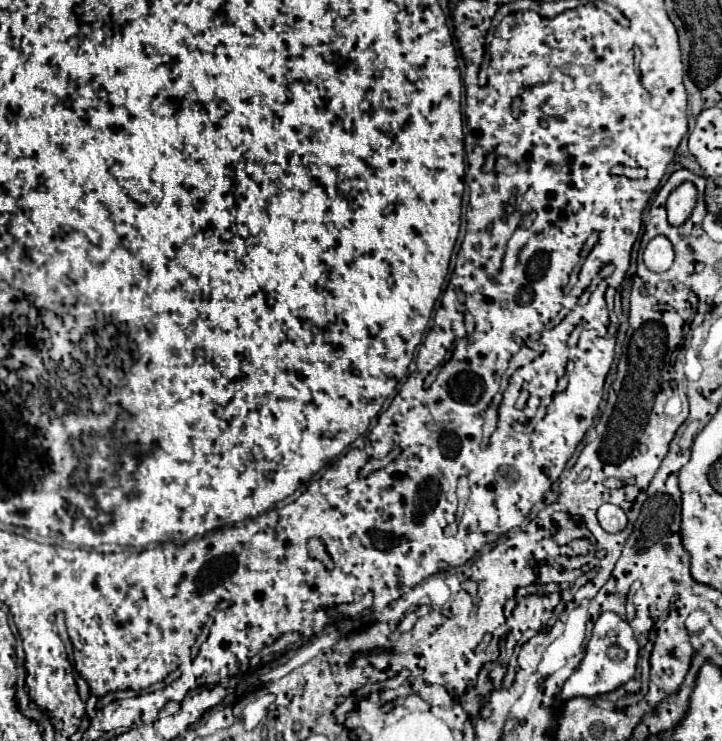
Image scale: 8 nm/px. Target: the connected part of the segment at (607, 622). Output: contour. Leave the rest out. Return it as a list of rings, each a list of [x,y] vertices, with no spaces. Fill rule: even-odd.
[[[602,613],[594,625],[594,631],[588,641],[586,655],[584,655],[580,667],[562,685],[560,699],[572,699],[576,695],[596,697],[596,695],[604,695],[608,691],[618,689],[634,675],[636,661],[638,661],[638,649],[640,647],[638,647],[632,627],[624,619],[620,619],[616,613]]]

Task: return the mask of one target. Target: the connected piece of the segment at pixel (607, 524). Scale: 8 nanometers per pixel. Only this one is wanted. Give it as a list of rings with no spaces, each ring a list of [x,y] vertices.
[[[606,503],[598,509],[598,521],[600,521],[602,529],[608,531],[608,533],[620,533],[628,525],[626,513],[620,507],[612,505],[612,503]]]

